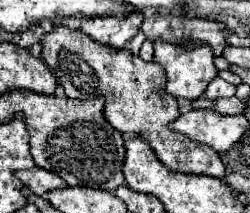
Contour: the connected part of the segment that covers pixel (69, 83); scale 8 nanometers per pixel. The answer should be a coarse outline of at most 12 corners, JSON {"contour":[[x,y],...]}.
{"contour":[[56,25],[44,63],[68,99],[172,171],[224,177],[212,147],[174,133],[164,69]]}

